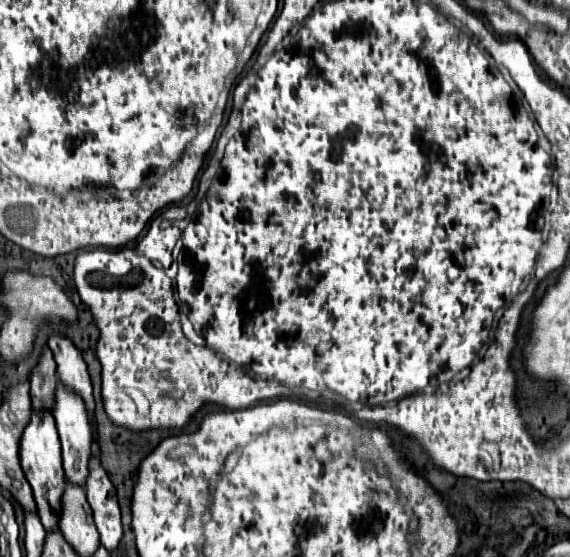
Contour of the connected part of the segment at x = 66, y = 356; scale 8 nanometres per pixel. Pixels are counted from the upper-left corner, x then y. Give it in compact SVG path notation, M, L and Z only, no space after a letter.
M51 333L47 345L49 345L49 349L55 355L57 373L59 373L61 383L67 385L71 391L75 391L75 393L79 393L83 397L83 401L87 403L89 415L93 419L95 401L93 401L93 395L91 395L91 379L89 379L87 365L83 361L79 349L63 333Z

